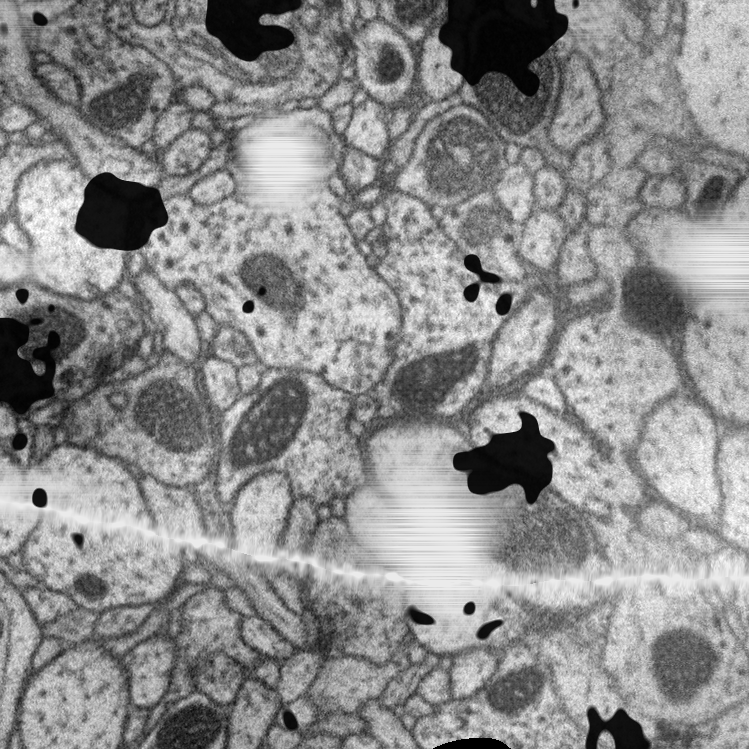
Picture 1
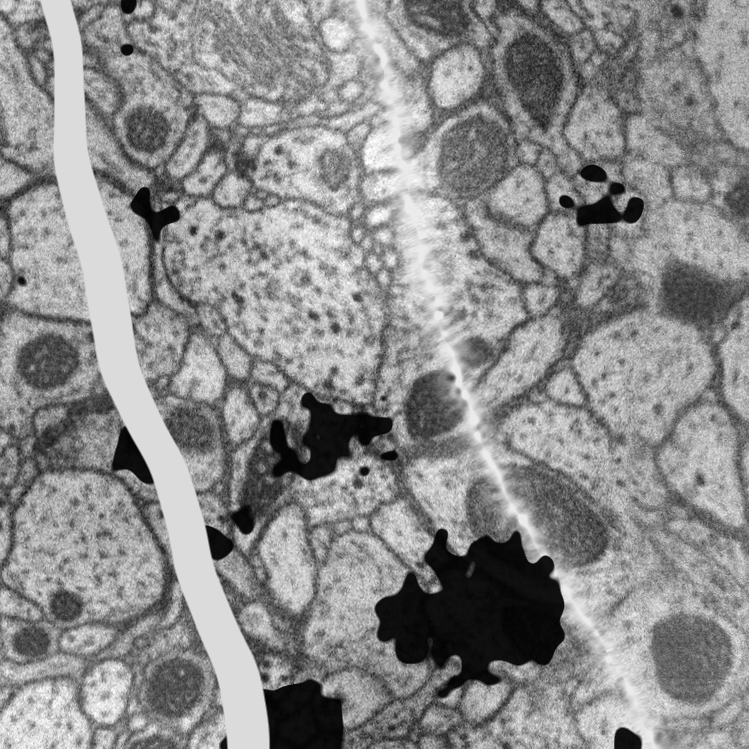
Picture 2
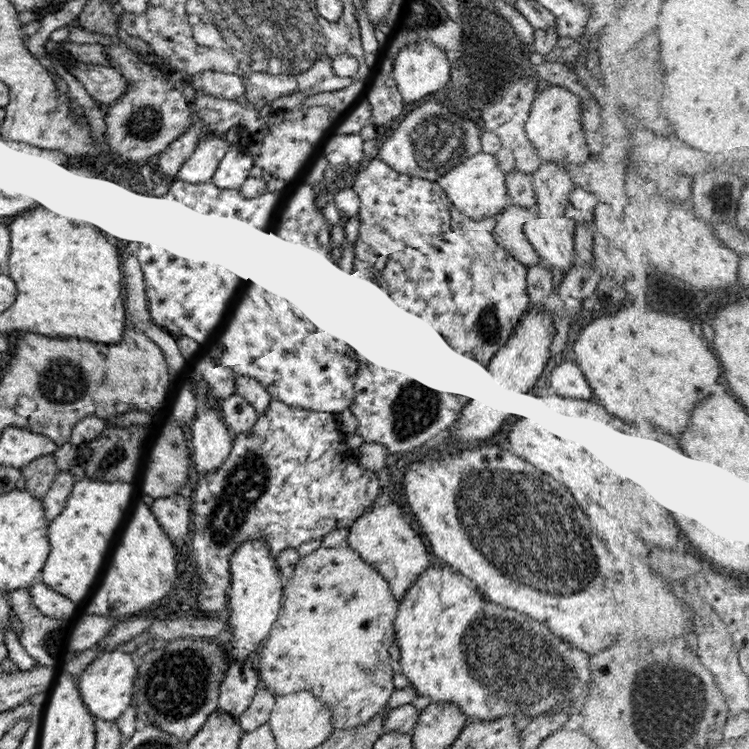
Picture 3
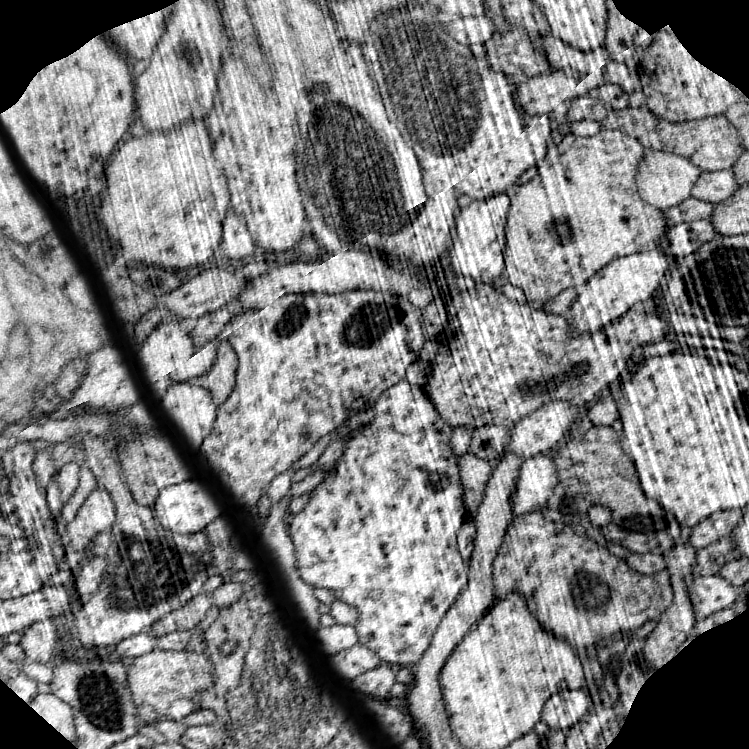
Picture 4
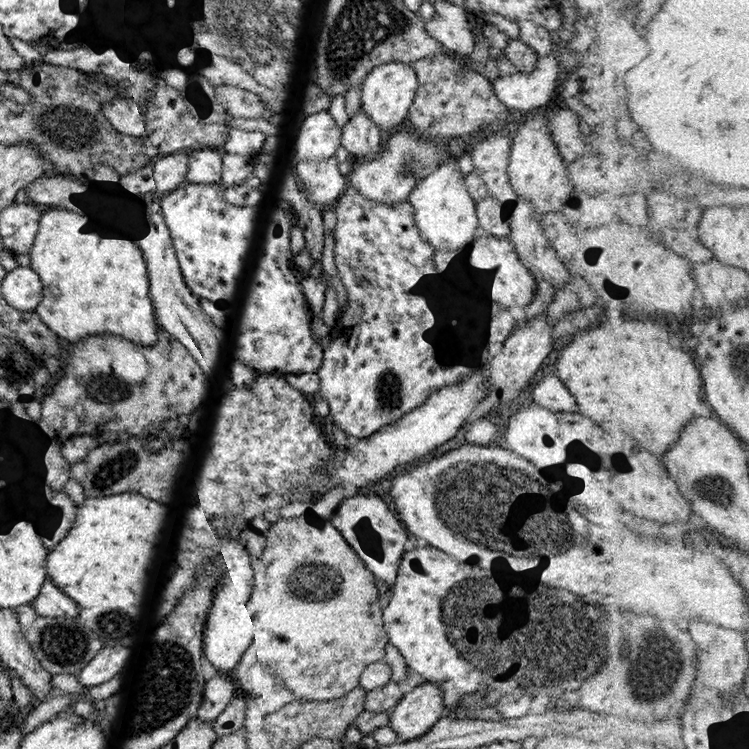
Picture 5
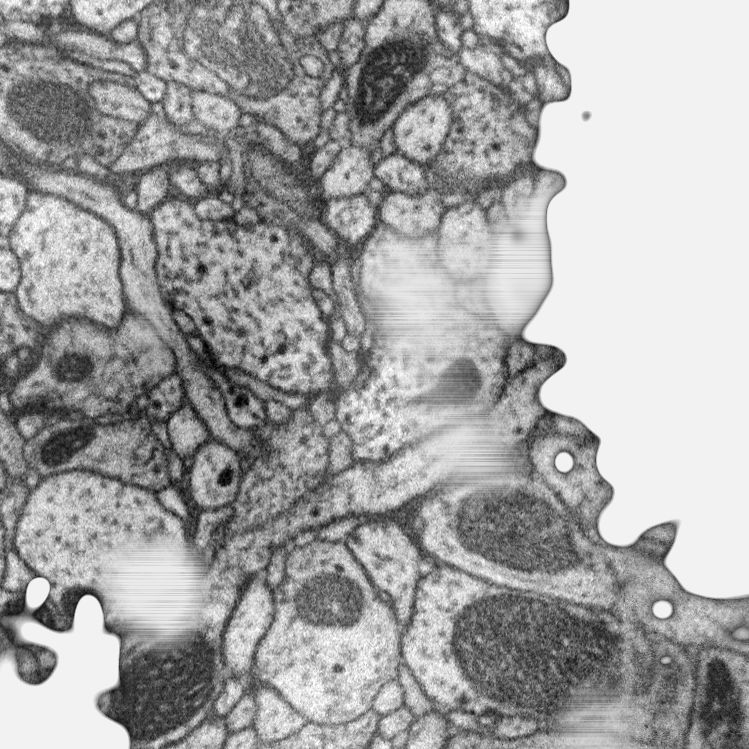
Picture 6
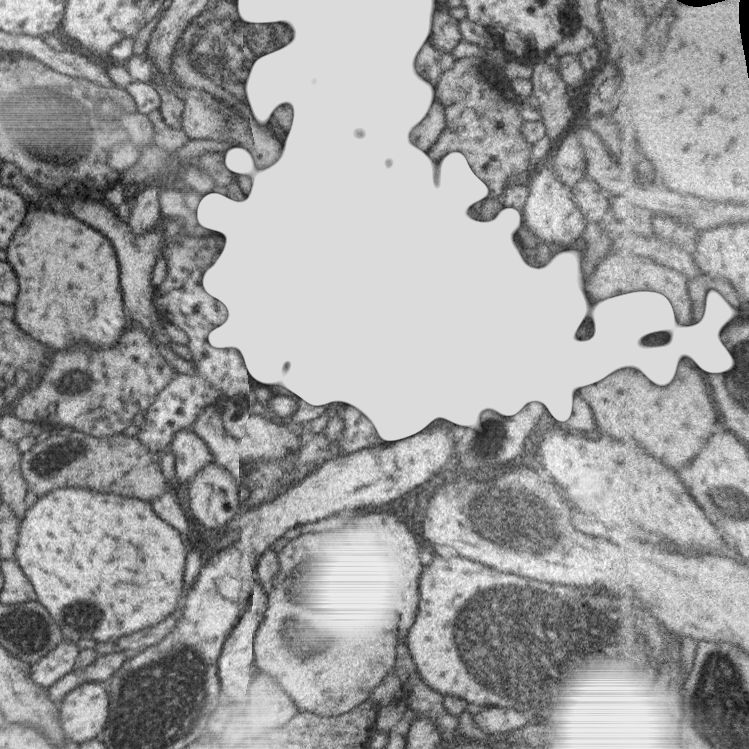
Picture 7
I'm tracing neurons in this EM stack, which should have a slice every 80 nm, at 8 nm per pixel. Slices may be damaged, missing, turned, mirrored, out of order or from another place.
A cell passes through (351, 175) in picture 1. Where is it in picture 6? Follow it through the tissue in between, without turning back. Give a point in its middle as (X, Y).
(352, 219)

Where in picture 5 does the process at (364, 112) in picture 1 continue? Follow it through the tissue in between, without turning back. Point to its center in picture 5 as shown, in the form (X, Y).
(319, 135)

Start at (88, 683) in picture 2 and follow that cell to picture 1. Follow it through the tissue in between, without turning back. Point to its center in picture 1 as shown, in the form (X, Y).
(150, 666)

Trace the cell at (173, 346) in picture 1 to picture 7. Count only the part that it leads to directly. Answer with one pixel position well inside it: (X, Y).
(191, 455)

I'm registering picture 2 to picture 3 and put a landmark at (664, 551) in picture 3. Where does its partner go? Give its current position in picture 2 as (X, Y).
(668, 519)

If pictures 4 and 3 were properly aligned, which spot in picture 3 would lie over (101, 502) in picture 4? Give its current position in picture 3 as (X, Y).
(480, 37)

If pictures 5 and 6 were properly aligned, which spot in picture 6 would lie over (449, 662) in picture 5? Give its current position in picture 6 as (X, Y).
(460, 680)

